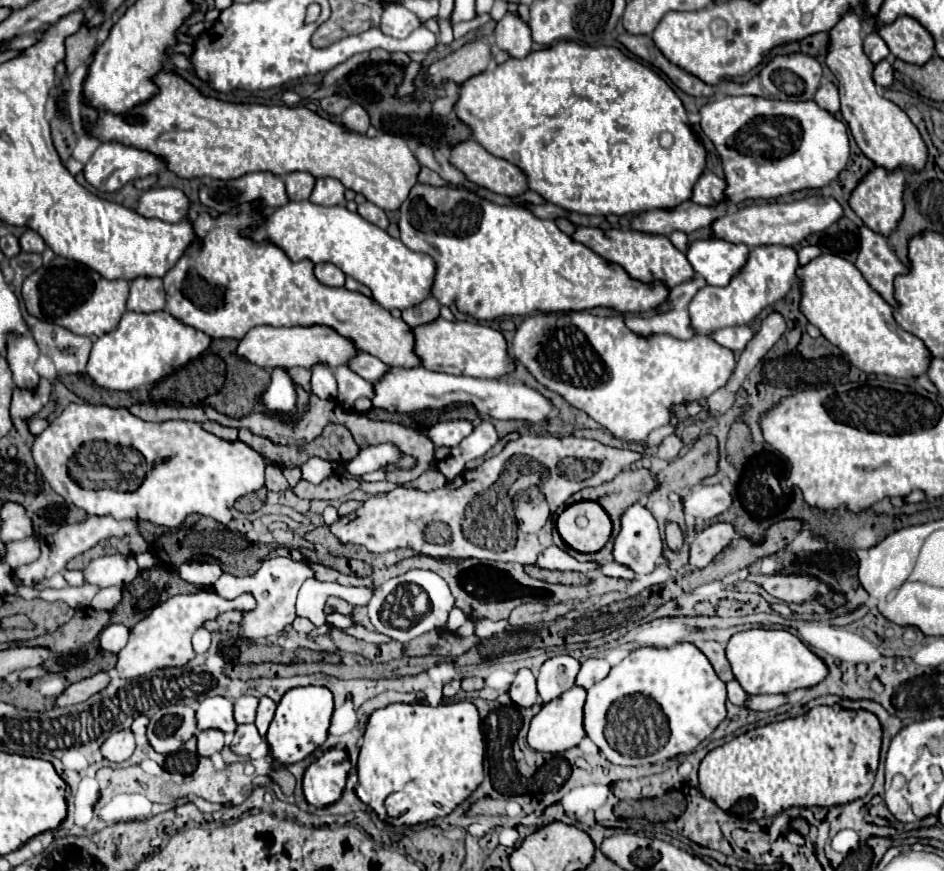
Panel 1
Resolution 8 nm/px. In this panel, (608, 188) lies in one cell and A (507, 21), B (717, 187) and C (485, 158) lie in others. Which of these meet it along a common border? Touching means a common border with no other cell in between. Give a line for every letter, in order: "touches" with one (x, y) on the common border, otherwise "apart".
A: touches (522, 57)
B: touches (693, 184)
C: touches (502, 158)

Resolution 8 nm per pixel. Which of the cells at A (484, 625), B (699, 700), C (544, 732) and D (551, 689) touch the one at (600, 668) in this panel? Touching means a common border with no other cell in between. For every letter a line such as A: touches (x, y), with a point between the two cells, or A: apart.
A: apart
B: touches (600, 680)
C: touches (580, 687)
D: touches (577, 673)

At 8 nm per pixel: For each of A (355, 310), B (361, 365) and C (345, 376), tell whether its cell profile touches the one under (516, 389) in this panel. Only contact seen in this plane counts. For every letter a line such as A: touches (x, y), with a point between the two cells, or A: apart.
A: touches (404, 366)
B: touches (381, 375)
C: touches (372, 390)

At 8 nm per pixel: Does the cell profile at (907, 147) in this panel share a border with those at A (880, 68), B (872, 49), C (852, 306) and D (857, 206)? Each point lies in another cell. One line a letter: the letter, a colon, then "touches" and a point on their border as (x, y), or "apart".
A: touches (873, 79)
B: touches (864, 52)
C: apart
D: touches (892, 168)

